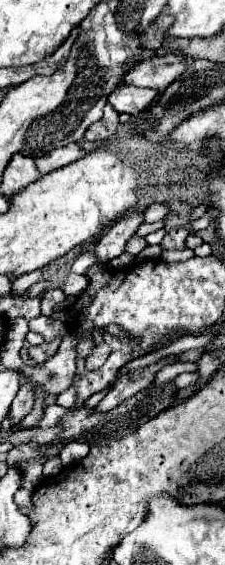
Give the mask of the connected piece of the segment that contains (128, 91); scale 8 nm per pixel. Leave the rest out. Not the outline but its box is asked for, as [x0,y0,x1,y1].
[108,85,158,115]

